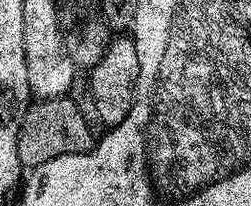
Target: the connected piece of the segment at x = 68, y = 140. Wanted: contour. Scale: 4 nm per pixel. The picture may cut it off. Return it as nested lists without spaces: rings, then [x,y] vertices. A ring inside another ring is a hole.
[[[69,97],[44,98],[28,105],[17,136],[17,156],[20,167],[34,168],[53,160],[57,156],[88,154],[95,145],[96,135],[91,135],[93,126],[85,122],[77,104]]]

